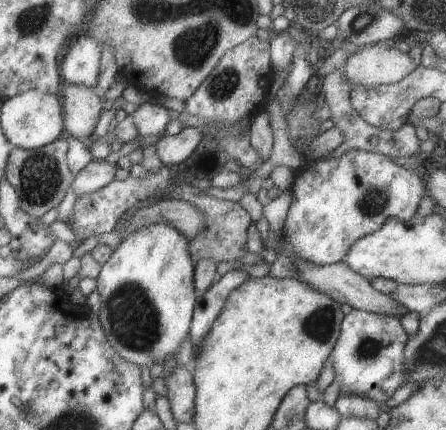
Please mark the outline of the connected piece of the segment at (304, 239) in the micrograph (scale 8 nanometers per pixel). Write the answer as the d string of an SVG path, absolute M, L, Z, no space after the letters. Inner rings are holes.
M357 149L348 150L342 156L335 156L329 160L318 160L306 170L302 168L293 176L290 190L290 207L286 212L282 237L289 242L292 252L298 258L314 266L341 262L342 256L354 240L376 232L388 219L409 223L416 215L420 200L426 196L419 169L405 169L395 164L388 156Z

